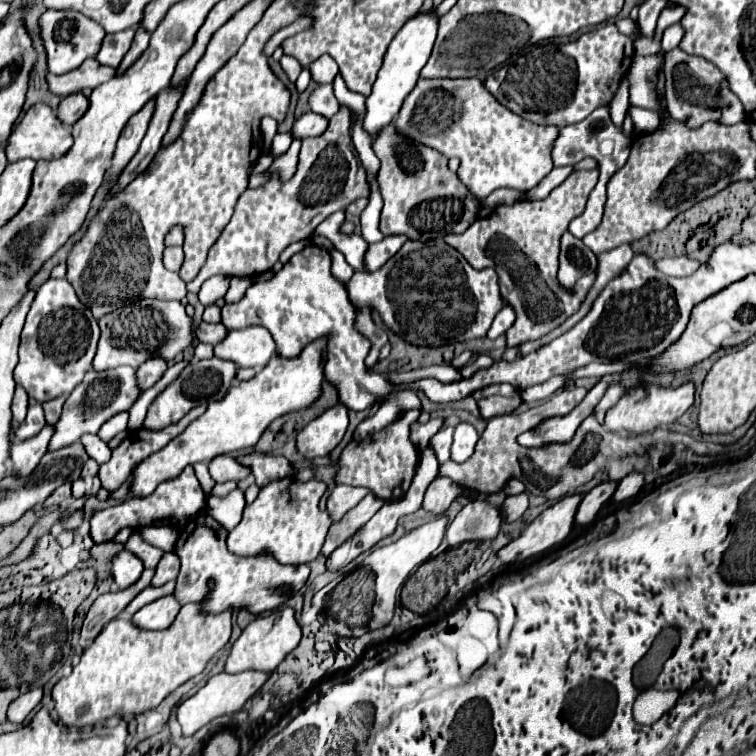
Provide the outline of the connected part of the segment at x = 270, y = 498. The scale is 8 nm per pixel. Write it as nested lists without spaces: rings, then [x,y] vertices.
[[[295,477],[273,481],[262,488],[251,504],[245,506],[243,520],[229,532],[227,546],[237,556],[271,552],[281,564],[307,564],[321,554],[331,520],[321,512],[319,501],[326,491],[324,482],[312,479],[299,482]]]

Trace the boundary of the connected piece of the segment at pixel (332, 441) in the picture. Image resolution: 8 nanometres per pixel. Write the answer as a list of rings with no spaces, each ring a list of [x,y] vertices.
[[[343,404],[333,406],[319,418],[309,422],[297,434],[297,452],[305,458],[327,456],[345,436],[347,430],[347,408]]]

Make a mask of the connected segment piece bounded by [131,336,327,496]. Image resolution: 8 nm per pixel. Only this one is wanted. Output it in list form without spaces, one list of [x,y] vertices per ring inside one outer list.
[[[323,336],[307,344],[303,352],[295,358],[283,358],[277,354],[251,380],[235,382],[233,388],[227,392],[225,400],[217,404],[209,404],[205,414],[199,416],[195,422],[191,422],[183,434],[173,438],[165,448],[161,448],[153,456],[149,456],[149,460],[145,460],[135,468],[131,494],[133,496],[151,494],[161,482],[177,478],[183,472],[183,468],[189,464],[207,462],[215,456],[221,456],[233,450],[253,448],[273,420],[289,412],[299,412],[313,406],[321,396],[325,346],[327,346],[327,338]]]

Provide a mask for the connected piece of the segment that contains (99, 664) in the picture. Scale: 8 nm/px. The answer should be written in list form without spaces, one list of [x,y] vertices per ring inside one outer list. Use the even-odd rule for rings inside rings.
[[[185,604],[185,606],[183,606],[183,608],[181,608],[181,610],[179,610],[179,614],[177,614],[177,618],[175,618],[175,620],[173,620],[173,624],[171,624],[171,626],[169,626],[169,628],[165,628],[165,630],[157,630],[157,632],[153,632],[153,630],[141,630],[141,628],[137,628],[137,626],[135,626],[135,624],[131,624],[131,622],[127,622],[127,620],[121,620],[121,618],[115,618],[115,620],[111,620],[111,622],[109,622],[109,624],[107,624],[107,626],[105,626],[105,628],[103,628],[103,630],[101,630],[101,634],[99,634],[99,636],[97,636],[97,638],[95,638],[95,640],[93,640],[93,644],[91,644],[91,646],[89,646],[89,648],[87,648],[87,650],[85,650],[85,652],[83,652],[83,654],[81,654],[81,660],[79,660],[79,664],[77,664],[77,666],[73,666],[73,672],[71,672],[71,674],[69,674],[69,676],[67,676],[67,678],[61,678],[61,680],[59,680],[59,682],[57,682],[57,684],[55,684],[55,688],[53,688],[53,690],[63,690],[63,692],[53,692],[53,702],[55,702],[55,710],[57,710],[57,714],[59,714],[59,720],[61,720],[61,722],[63,722],[63,724],[65,724],[65,726],[75,726],[75,728],[83,728],[83,726],[93,726],[93,724],[95,724],[95,725],[94,725],[94,726],[103,726],[103,725],[104,725],[104,723],[105,723],[105,722],[106,722],[106,720],[108,720],[108,719],[114,719],[114,718],[116,718],[116,717],[117,717],[117,718],[122,718],[122,719],[123,719],[123,720],[127,720],[127,735],[128,735],[128,724],[129,724],[129,722],[130,722],[130,721],[132,721],[132,720],[133,720],[133,718],[135,718],[135,716],[139,716],[139,714],[143,714],[143,712],[147,712],[147,710],[153,710],[153,708],[157,708],[157,706],[159,706],[159,704],[161,704],[161,700],[163,700],[163,698],[165,698],[165,696],[169,696],[169,694],[171,694],[171,692],[173,692],[173,690],[175,690],[175,688],[177,688],[177,686],[181,686],[181,684],[183,684],[183,682],[187,682],[187,680],[189,680],[189,678],[193,678],[193,676],[197,676],[197,674],[201,674],[201,672],[203,672],[203,668],[205,668],[205,664],[207,664],[207,662],[209,662],[209,660],[211,660],[211,656],[213,656],[213,654],[215,654],[215,652],[217,652],[217,650],[221,650],[221,648],[223,648],[223,646],[225,646],[225,644],[227,644],[227,642],[229,642],[229,636],[231,636],[231,614],[233,614],[233,610],[229,610],[229,608],[227,608],[227,610],[225,610],[225,612],[219,612],[219,614],[205,614],[205,612],[203,612],[203,610],[201,610],[201,604]]]

